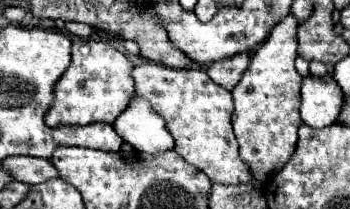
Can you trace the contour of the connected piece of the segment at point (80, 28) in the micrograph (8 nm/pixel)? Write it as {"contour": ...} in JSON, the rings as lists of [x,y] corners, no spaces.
{"contour":[[[65,23],[65,31],[71,33],[71,35],[77,35],[77,37],[87,39],[87,37],[93,35],[95,29],[91,25],[87,25],[87,23]]]}

